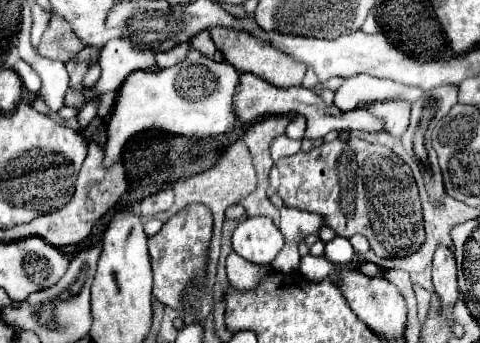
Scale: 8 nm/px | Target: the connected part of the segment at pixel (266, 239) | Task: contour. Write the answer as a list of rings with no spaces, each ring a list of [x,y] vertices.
[[[245,218],[233,232],[233,250],[249,262],[267,266],[283,248],[283,236],[271,218]]]

